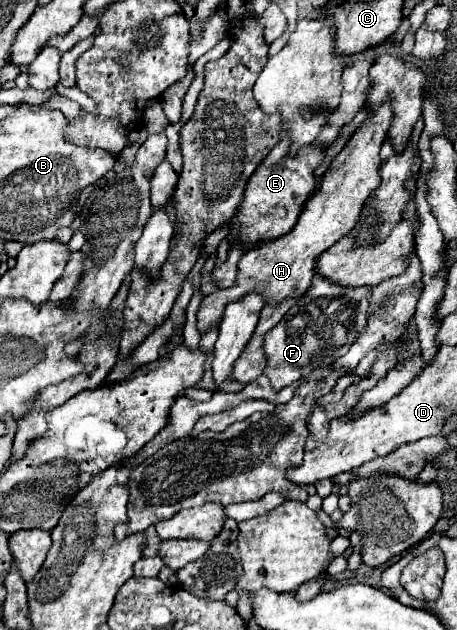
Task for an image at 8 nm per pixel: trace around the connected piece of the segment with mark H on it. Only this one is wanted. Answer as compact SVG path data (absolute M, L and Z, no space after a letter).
M382 102L376 110L372 110L366 120L360 124L360 128L352 134L352 138L348 140L348 144L344 146L344 150L332 160L330 168L326 170L324 178L322 178L322 184L320 184L320 190L306 202L296 226L276 238L276 240L268 240L268 242L260 242L258 246L250 248L244 258L240 260L240 270L238 270L238 282L234 288L226 288L226 290L218 290L210 296L206 296L200 304L200 310L198 310L198 330L204 332L210 324L214 324L218 318L222 318L224 314L224 306L228 302L232 302L232 298L240 298L252 290L260 290L260 294L266 298L266 302L270 304L278 304L282 302L284 298L294 298L294 296L302 296L310 286L312 286L312 278L314 278L314 268L316 268L316 260L318 256L328 250L332 244L336 244L348 230L354 228L354 224L358 222L360 214L362 214L362 208L366 204L366 200L372 196L372 192L380 186L380 166L382 166L382 160L380 160L380 146L382 142L386 140L388 136L388 128L392 124L392 118L394 118L394 112L392 112L392 106L390 102Z

